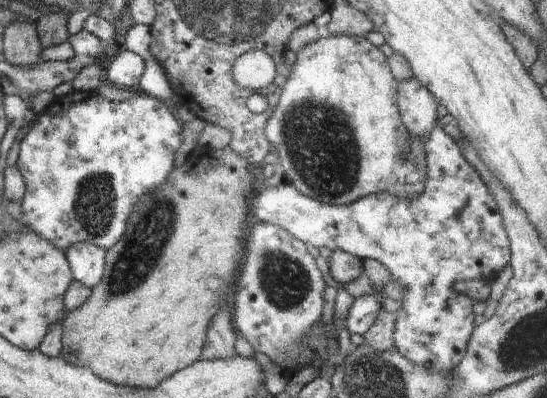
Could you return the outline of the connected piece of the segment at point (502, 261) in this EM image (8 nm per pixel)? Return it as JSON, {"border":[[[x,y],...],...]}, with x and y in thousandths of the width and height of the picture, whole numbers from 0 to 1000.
{"border":[[[801,302],[795,322],[788,327],[784,352],[775,359],[779,377],[779,452],[773,482],[766,492],[759,492],[755,503],[737,503],[737,497],[726,497],[722,487],[678,487],[678,492],[667,492],[660,503],[642,508],[642,513],[623,515],[623,518],[601,518],[590,508],[583,508],[558,487],[550,487],[539,467],[532,465],[525,452],[514,457],[508,467],[484,467],[472,487],[464,487],[457,495],[455,528],[461,548],[477,558],[495,558],[503,568],[517,578],[525,578],[532,593],[547,598],[559,616],[570,613],[576,623],[601,623],[601,628],[623,628],[623,633],[634,633],[642,643],[649,643],[662,653],[667,648],[682,648],[689,658],[697,658],[707,678],[711,678],[713,698],[729,709],[740,729],[740,744],[733,754],[733,774],[726,779],[726,804],[722,807],[722,834],[718,834],[718,854],[722,859],[720,874],[726,874],[726,884],[733,894],[740,894],[744,905],[766,915],[766,920],[781,920],[781,925],[795,925],[795,930],[806,935],[821,935],[846,905],[852,887],[852,874],[861,849],[861,837],[868,822],[865,804],[868,804],[868,786],[865,784],[867,759],[846,739],[846,734],[837,734],[832,729],[832,709],[850,709],[850,704],[885,704],[896,709],[918,673],[927,668],[934,643],[931,595],[927,593],[923,573],[920,573],[920,545],[916,543],[916,530],[905,497],[894,477],[890,477],[890,462],[876,447],[876,432],[850,402],[846,387],[843,387],[837,362],[810,329],[810,317],[806,312],[812,302]]]}

